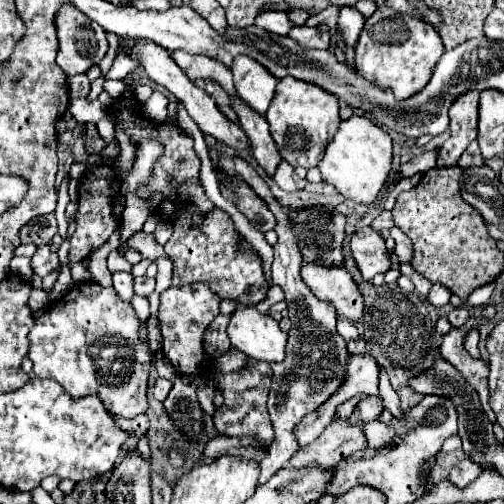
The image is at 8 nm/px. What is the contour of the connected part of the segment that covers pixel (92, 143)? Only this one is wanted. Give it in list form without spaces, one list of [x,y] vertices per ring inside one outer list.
[[[86,125],[86,149],[90,153],[96,153],[96,151],[102,151],[104,149],[104,141],[98,137],[98,131],[96,131],[96,125]]]

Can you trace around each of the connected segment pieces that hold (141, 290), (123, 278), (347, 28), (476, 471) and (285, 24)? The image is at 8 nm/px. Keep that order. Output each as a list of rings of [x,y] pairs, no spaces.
[[[136,277],[134,279],[134,289],[138,295],[150,295],[154,291],[154,279],[148,277]]]
[[[116,271],[116,273],[112,273],[112,277],[114,277],[114,289],[118,291],[118,295],[122,295],[122,299],[130,301],[134,297],[134,289],[132,289],[134,277],[124,271]]]
[[[340,7],[338,27],[344,33],[344,43],[350,43],[350,45],[356,43],[358,31],[362,31],[362,21],[364,21],[364,17],[354,7]]]
[[[464,459],[464,461],[456,463],[456,465],[450,469],[448,481],[450,481],[452,485],[456,485],[456,487],[462,489],[462,487],[470,485],[480,473],[482,473],[482,469],[480,469],[478,463],[474,463],[474,461],[470,461],[470,459]]]
[[[268,11],[268,13],[260,13],[256,17],[256,25],[270,31],[270,33],[278,33],[278,35],[286,35],[292,29],[292,23],[288,19],[286,13],[280,11]]]

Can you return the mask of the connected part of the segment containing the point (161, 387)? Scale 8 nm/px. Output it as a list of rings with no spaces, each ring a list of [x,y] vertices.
[[[158,379],[156,387],[154,387],[154,397],[156,397],[158,401],[164,401],[164,399],[168,397],[170,389],[172,389],[172,381],[168,381],[168,379]]]

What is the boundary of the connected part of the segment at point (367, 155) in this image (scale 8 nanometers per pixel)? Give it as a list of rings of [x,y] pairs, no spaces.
[[[352,115],[340,123],[334,139],[326,147],[322,161],[318,163],[318,169],[322,181],[334,185],[346,199],[356,203],[372,203],[376,201],[376,195],[392,169],[392,139],[368,117]]]

